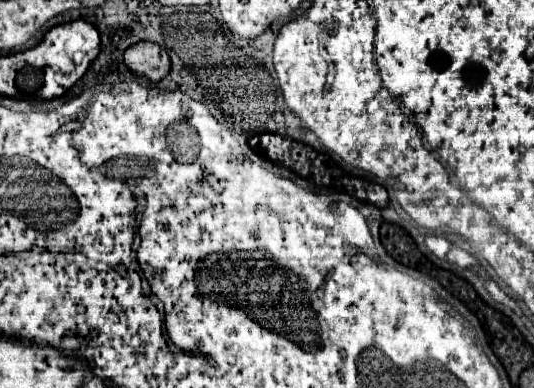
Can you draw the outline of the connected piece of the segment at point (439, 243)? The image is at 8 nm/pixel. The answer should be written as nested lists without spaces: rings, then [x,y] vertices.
[[[427,235],[425,243],[431,249],[431,253],[435,253],[437,257],[449,257],[453,251],[453,245],[441,235]]]

